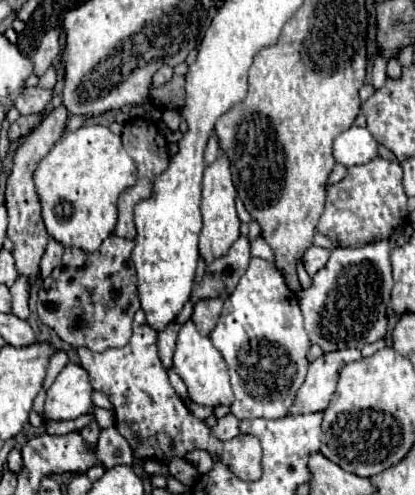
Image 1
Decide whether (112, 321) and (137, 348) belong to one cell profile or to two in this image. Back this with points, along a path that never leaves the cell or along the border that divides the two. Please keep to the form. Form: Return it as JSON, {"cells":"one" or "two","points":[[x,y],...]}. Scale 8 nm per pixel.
{"cells":"two","points":[[103,352],[107,348],[120,348],[129,343],[134,315],[136,311],[140,310]]}

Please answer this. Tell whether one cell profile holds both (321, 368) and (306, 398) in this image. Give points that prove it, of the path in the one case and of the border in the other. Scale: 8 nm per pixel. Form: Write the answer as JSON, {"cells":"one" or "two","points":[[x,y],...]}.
{"cells":"one","points":[[314,397]]}

